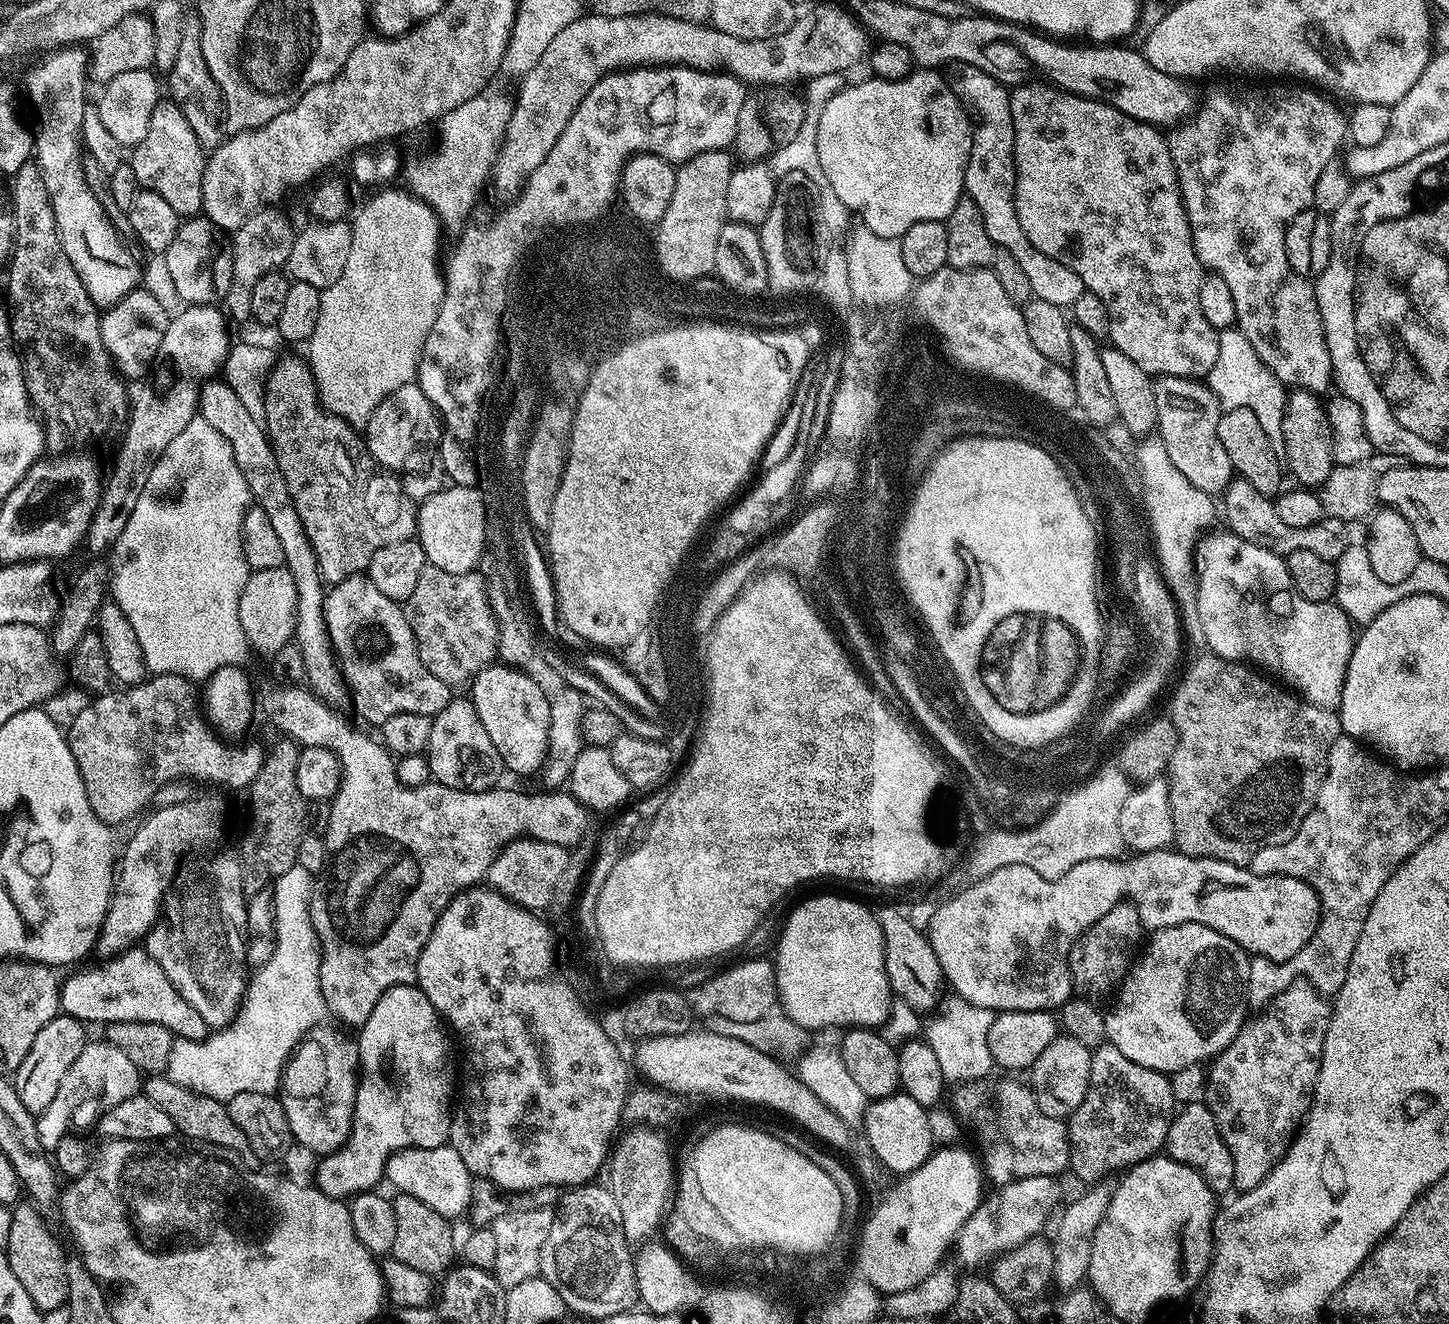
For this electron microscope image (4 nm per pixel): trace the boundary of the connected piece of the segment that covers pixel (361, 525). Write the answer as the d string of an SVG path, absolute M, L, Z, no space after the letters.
M281 355L272 365L264 387L262 423L294 510L316 555L320 578L325 585L331 586L347 576L367 573L374 550L394 546L394 542L406 542L417 535L418 508L415 503L412 505L413 497L406 491L401 477L399 480L396 477L399 475L392 470L372 472L374 461L361 433L320 403L320 392L307 359Z

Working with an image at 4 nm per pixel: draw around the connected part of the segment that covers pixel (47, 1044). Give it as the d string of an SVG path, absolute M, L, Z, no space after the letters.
M61 1014L54 1017L42 1030L38 1030L38 1038L34 1038L34 1046L30 1046L30 1054L22 1058L22 1066L14 1073L14 1085L22 1105L30 1112L38 1114L50 1106L54 1094L58 1094L58 1085L66 1070L74 1066L78 1054L82 1054L86 1037L84 1037L85 1025L73 1016Z

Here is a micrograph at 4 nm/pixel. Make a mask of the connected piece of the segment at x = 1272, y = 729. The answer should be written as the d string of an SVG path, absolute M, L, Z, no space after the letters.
M1215 654L1207 655L1203 658L1202 665L1192 664L1185 670L1184 677L1181 678L1180 685L1177 686L1176 693L1172 696L1170 719L1176 728L1177 737L1176 749L1166 769L1167 775L1170 777L1168 793L1174 822L1172 838L1175 847L1185 856L1201 856L1204 860L1225 860L1231 864L1248 866L1251 865L1254 854L1258 854L1258 850L1285 844L1300 828L1300 824L1306 818L1309 810L1314 807L1316 795L1322 786L1322 778L1328 769L1328 751L1332 743L1342 734L1340 718L1333 709L1319 708L1316 704L1311 704L1309 700L1291 694L1283 687L1275 688L1271 684L1271 682L1273 683L1271 679L1265 678L1259 671L1249 667L1247 663L1223 660Z

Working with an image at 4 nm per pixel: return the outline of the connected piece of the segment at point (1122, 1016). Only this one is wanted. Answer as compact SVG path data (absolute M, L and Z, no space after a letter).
M1201 924L1161 928L1153 931L1151 936L1148 949L1146 944L1142 955L1133 963L1118 989L1120 1001L1116 1009L1105 1015L1108 1031L1106 1040L1130 1062L1153 1068L1156 1072L1171 1074L1182 1066L1211 1061L1241 1032L1246 1022L1246 980L1242 968L1240 972L1242 952L1230 938Z

